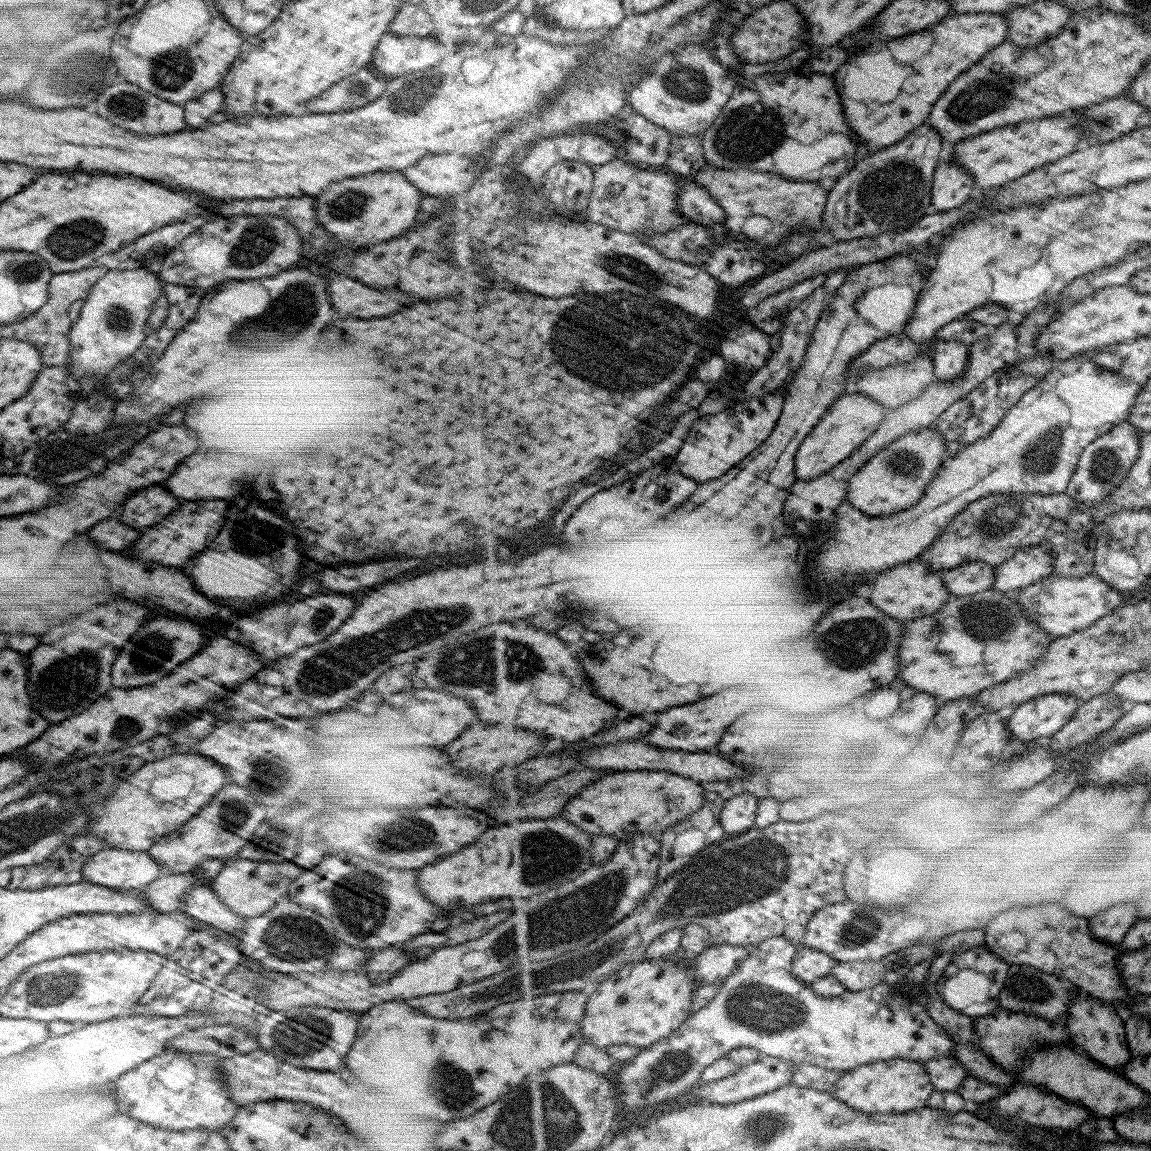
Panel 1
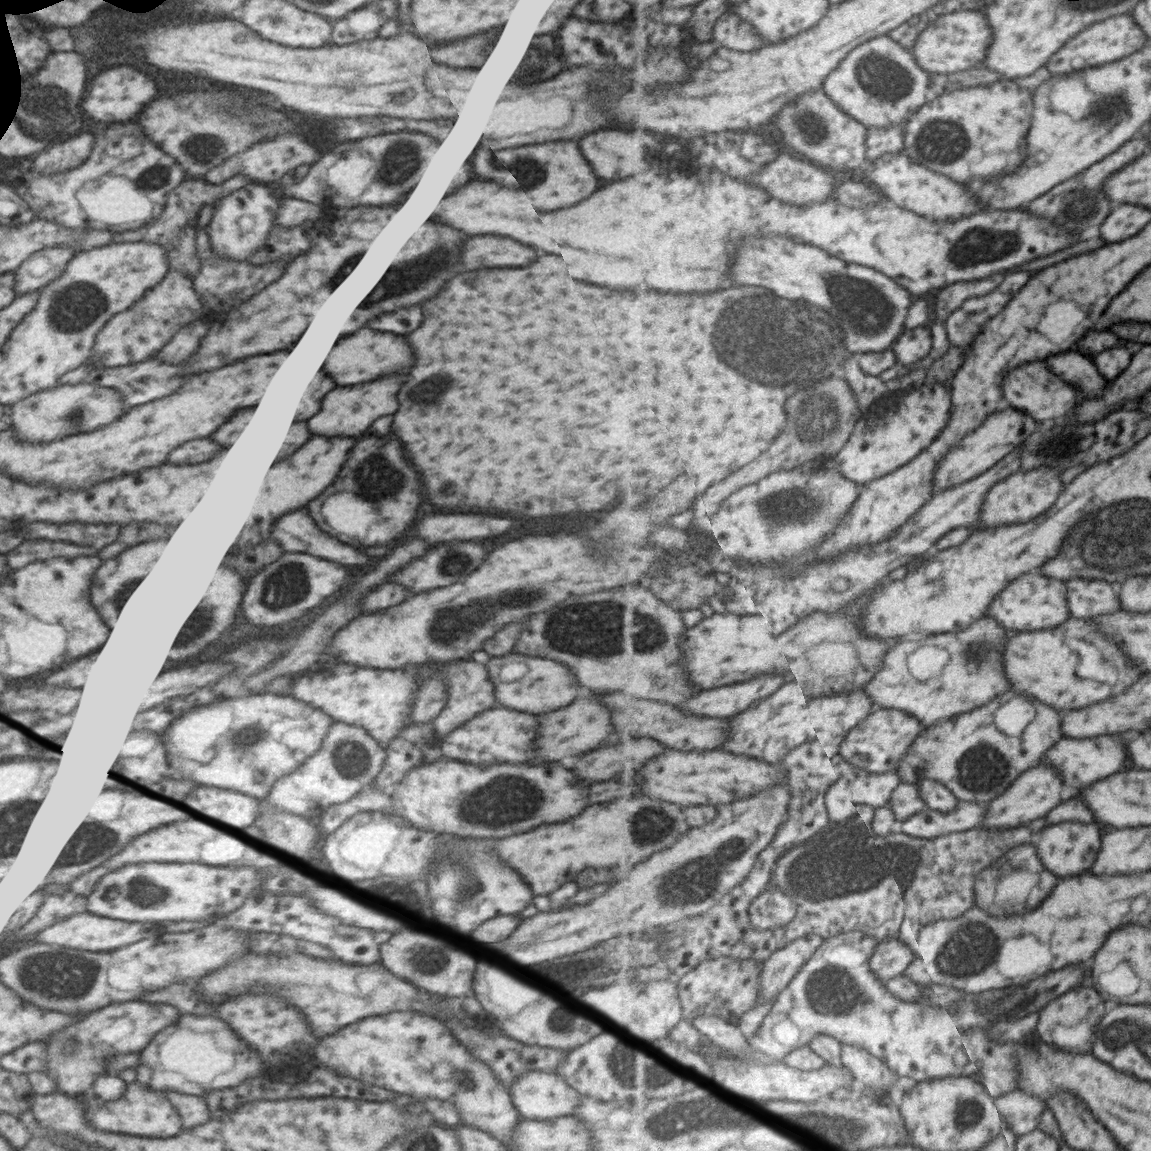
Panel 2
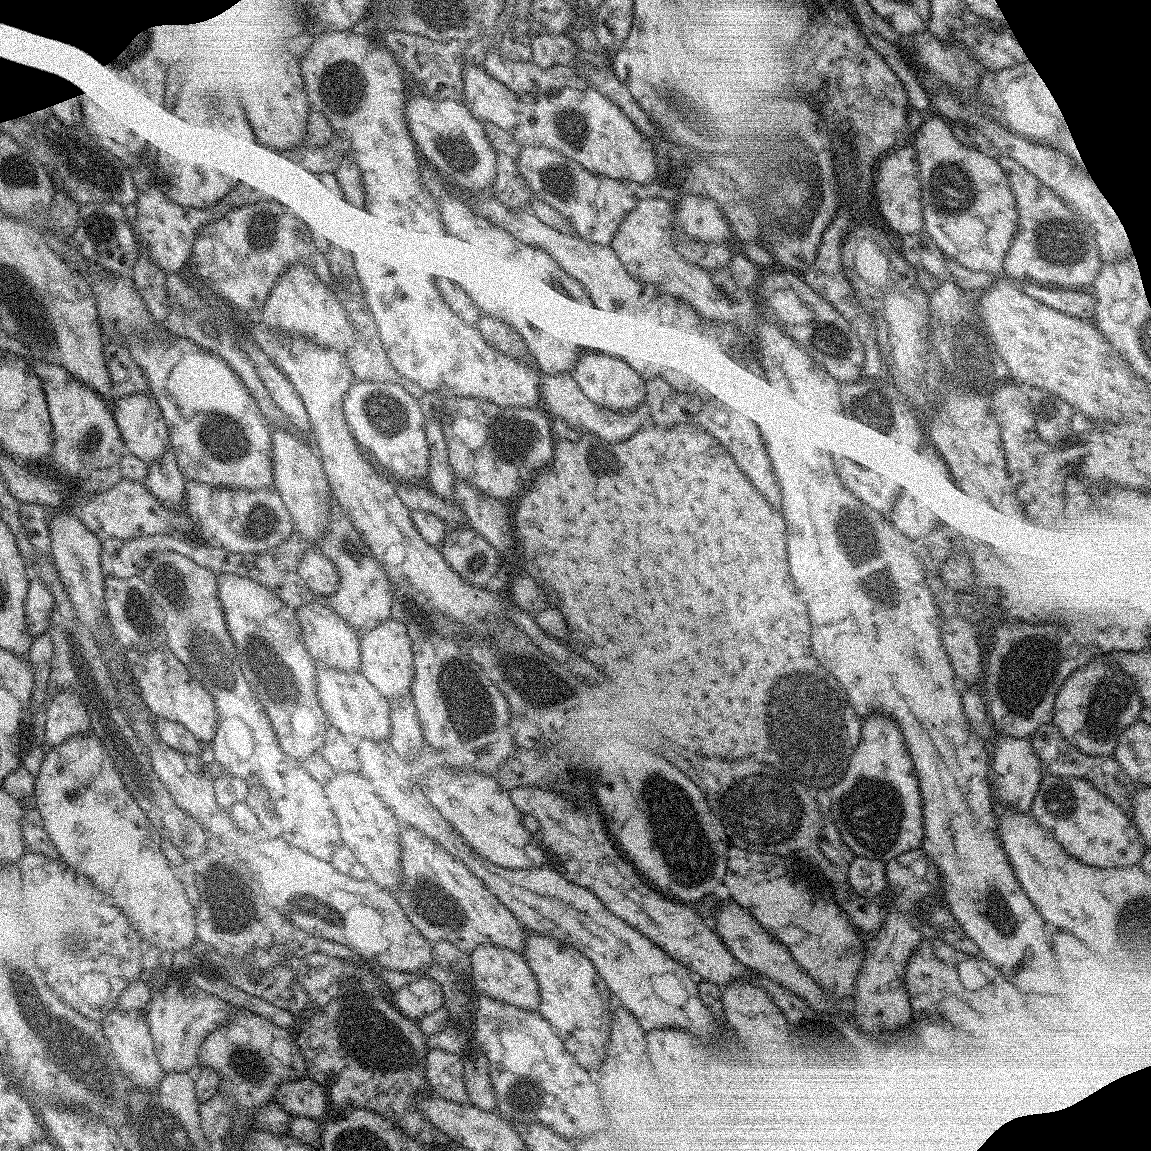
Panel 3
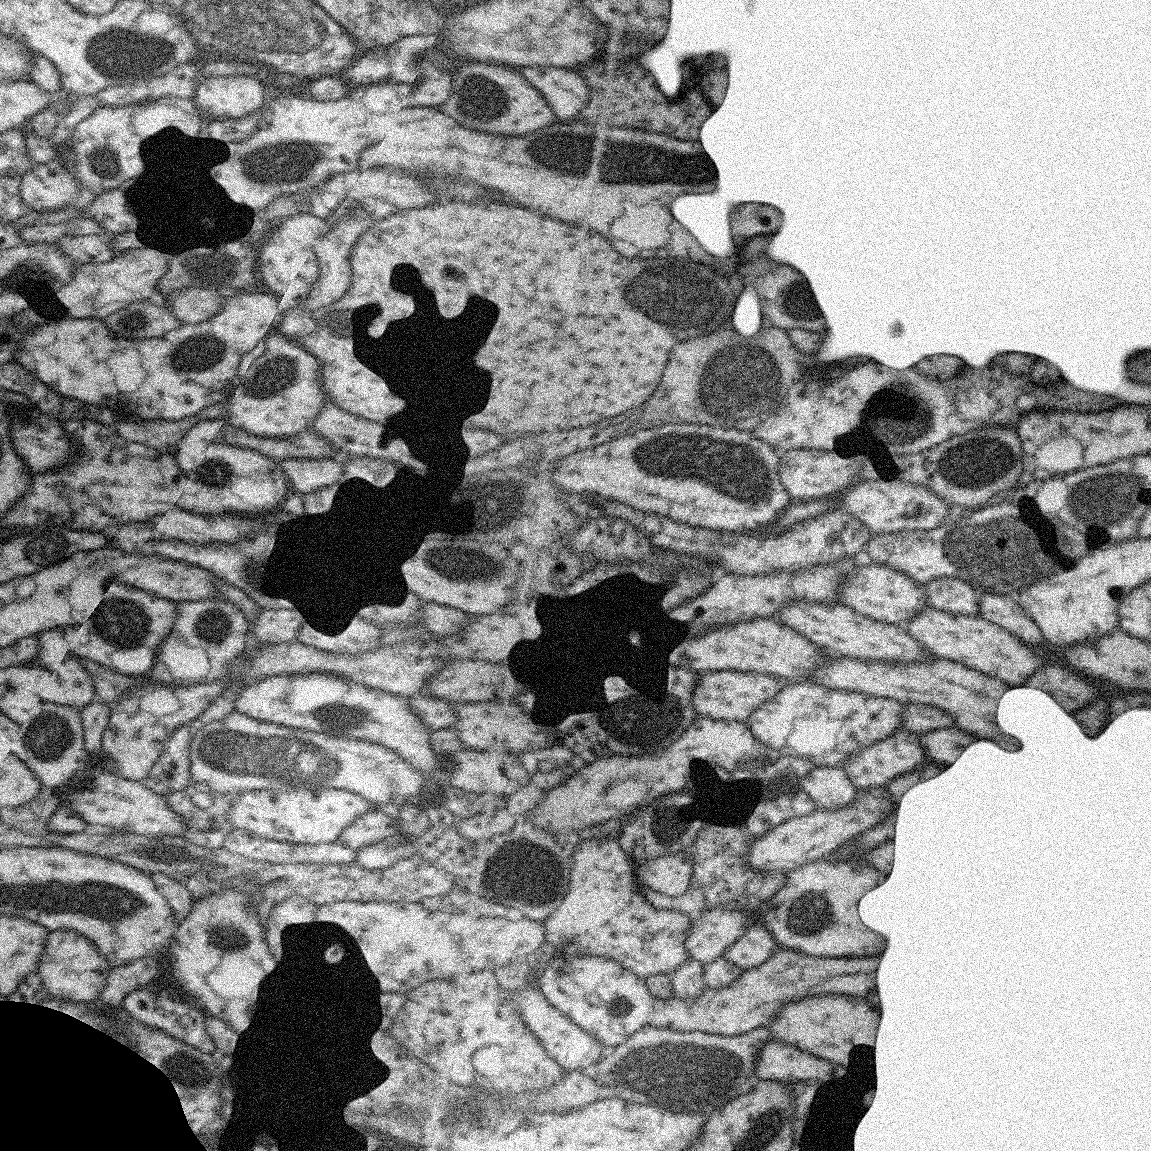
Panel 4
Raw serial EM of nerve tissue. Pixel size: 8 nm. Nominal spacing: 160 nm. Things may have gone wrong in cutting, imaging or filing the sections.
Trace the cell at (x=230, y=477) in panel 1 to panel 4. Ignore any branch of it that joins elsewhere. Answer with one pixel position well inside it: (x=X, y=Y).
(x=331, y=248)

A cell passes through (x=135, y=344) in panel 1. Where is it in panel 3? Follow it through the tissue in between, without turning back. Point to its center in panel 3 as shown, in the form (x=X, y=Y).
(x=700, y=217)

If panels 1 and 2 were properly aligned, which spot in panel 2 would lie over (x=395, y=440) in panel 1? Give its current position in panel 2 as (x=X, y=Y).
(x=539, y=393)

